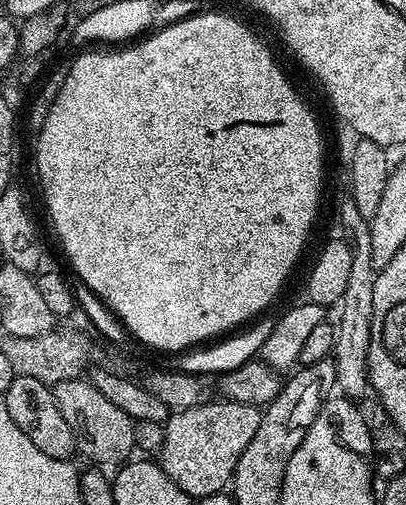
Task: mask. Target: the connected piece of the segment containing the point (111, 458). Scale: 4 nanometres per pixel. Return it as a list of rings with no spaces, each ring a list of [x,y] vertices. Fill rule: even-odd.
[[[83,379],[59,380],[54,384],[57,410],[61,410],[65,422],[69,422],[80,453],[84,452],[91,462],[99,466],[107,466],[103,464],[122,465],[132,455],[130,452],[135,448],[136,421],[127,416],[125,410],[117,410],[117,406],[113,406],[113,402],[105,398],[105,394],[95,389],[90,379]]]

